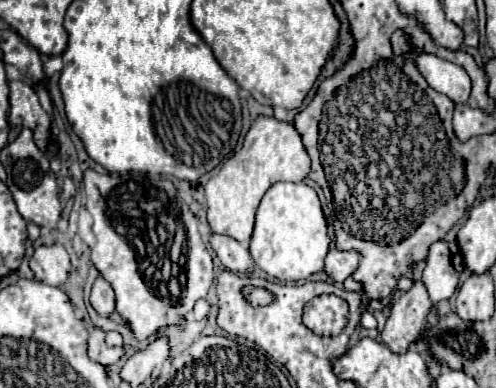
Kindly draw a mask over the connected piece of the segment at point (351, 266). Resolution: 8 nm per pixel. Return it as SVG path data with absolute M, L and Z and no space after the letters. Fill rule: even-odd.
M330 249L326 259L324 259L324 273L336 281L342 283L346 277L350 277L354 273L358 265L358 255L350 253L350 251L338 251L338 249Z

